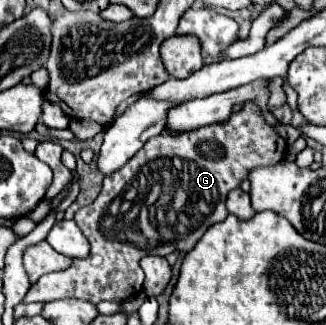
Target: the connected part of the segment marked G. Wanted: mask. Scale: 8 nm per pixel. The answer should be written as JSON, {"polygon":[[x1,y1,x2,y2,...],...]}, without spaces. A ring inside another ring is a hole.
{"polygon":[[247,101,243,103,239,113,231,113,231,117,223,123,205,125,193,131,185,131,179,135,157,135,149,139,117,175,109,175,103,179,103,189,99,197,79,209,75,213,75,221,83,235,91,243,91,255,87,259,73,259,71,267,65,271,43,275,37,283,31,285,27,295,23,297,23,303,47,303,55,299,83,299,89,303,99,301,115,301,121,303,133,295,137,295,143,287,143,271,139,267,139,259,145,255,169,255,173,251,187,253,193,249,193,245,201,239,201,235,207,231,209,225,215,225,223,221,229,213,225,207,227,193,231,189,237,189,241,181,247,179,249,171,257,167,269,167,277,165,285,159,287,143,277,133,275,125,271,125,263,111],[201,143,207,143,211,147,209,157,201,155,199,147]]}

